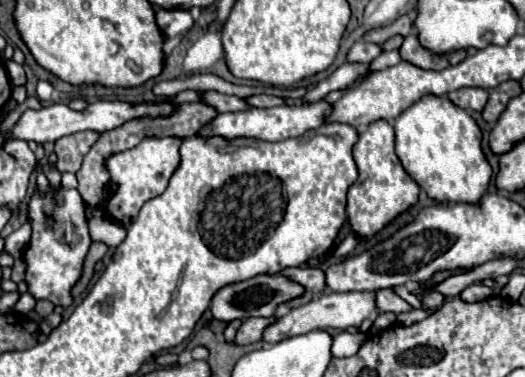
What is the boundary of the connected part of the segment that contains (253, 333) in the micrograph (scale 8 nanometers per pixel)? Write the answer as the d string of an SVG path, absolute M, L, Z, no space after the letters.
M269 316L269 318L247 318L239 332L237 332L237 340L235 344L253 344L263 340L263 332L269 324L273 324L277 320L277 316Z

